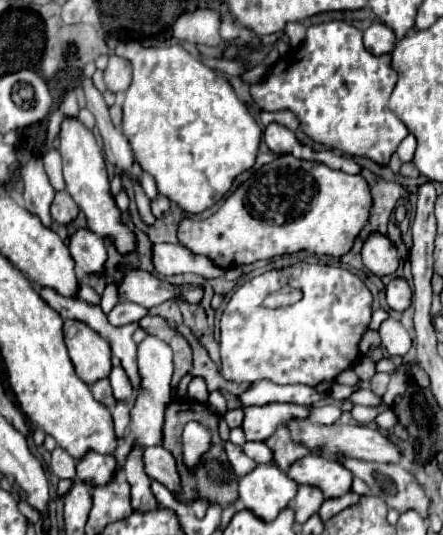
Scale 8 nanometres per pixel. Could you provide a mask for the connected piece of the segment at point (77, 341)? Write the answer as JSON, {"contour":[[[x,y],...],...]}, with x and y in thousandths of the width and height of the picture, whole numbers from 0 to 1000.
{"contour":[[[165,596],[142,604],[142,622],[174,701],[196,720],[223,705],[242,705],[251,693],[251,652],[242,637],[192,604]]]}

